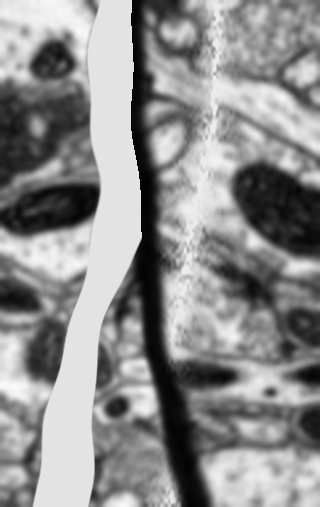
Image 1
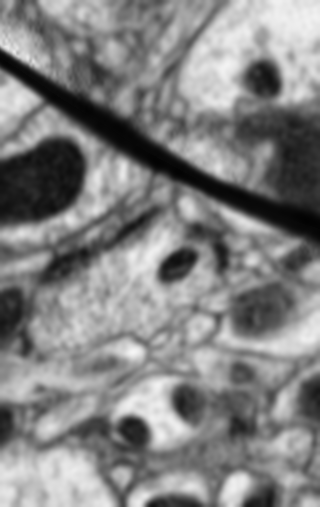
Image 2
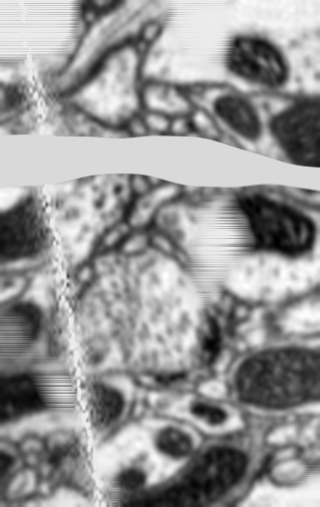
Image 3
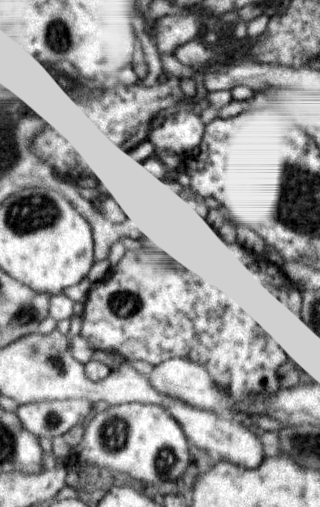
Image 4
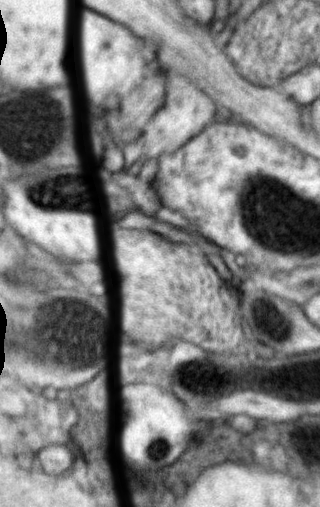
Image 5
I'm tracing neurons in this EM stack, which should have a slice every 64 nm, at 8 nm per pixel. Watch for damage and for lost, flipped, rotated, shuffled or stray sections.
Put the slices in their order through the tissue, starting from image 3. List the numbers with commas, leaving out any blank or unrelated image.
3, 5, 1, 2, 4

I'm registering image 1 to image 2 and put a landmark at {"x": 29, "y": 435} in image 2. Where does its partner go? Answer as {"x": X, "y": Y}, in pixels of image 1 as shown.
{"x": 282, "y": 431}

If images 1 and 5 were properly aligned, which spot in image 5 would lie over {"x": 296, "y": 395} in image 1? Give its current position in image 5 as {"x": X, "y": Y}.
{"x": 276, "y": 405}

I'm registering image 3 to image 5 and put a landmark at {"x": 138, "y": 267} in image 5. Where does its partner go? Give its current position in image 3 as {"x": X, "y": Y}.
{"x": 160, "y": 302}

